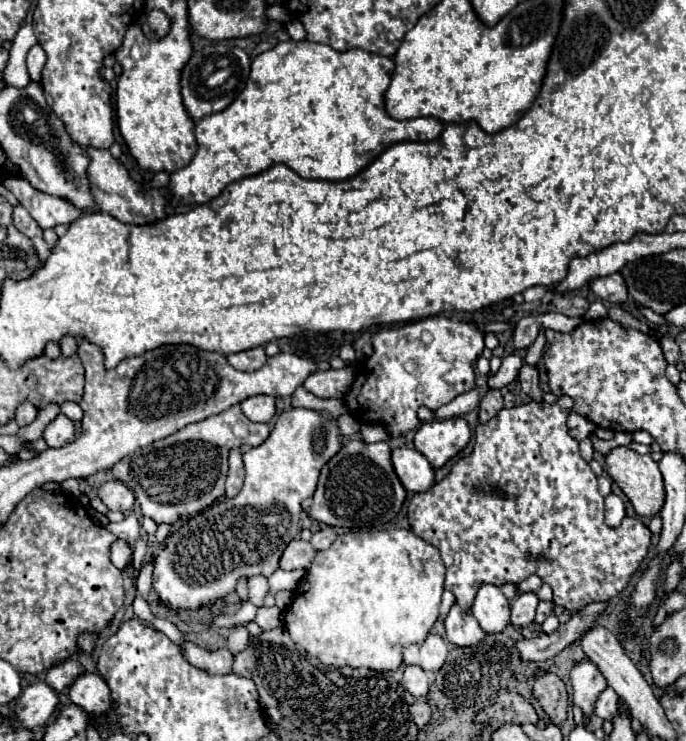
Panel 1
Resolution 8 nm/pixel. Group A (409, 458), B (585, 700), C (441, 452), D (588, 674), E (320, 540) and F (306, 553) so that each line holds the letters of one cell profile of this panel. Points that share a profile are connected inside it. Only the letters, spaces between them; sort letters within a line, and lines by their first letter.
A
B D
C
E
F

